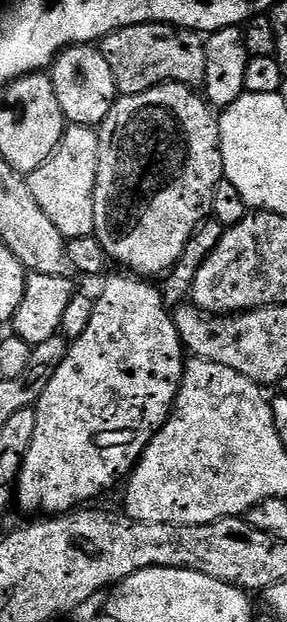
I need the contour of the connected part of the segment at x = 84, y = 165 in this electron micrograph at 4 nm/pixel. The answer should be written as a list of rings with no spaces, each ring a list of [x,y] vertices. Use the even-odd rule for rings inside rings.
[[[69,125],[64,131],[64,139],[60,142],[60,147],[55,154],[42,164],[33,174],[27,175],[26,181],[30,192],[36,198],[36,203],[44,209],[46,216],[54,220],[54,224],[59,230],[65,231],[69,239],[90,238],[96,233],[94,228],[94,184],[98,176],[98,144],[100,135],[91,126]]]

